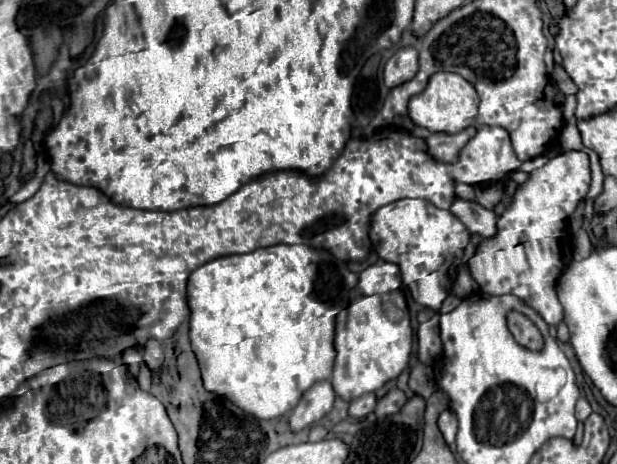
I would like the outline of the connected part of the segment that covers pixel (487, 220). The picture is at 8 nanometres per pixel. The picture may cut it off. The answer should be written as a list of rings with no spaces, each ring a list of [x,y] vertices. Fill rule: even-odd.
[[[455,197],[451,213],[457,215],[471,233],[477,233],[481,237],[491,237],[497,231],[497,215],[491,209],[479,205],[477,201],[465,201],[461,197]]]

